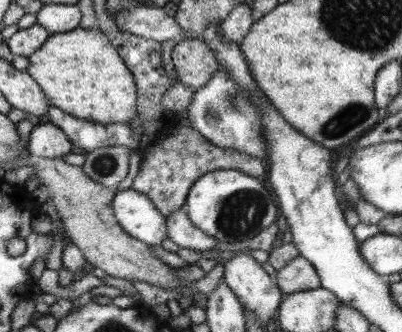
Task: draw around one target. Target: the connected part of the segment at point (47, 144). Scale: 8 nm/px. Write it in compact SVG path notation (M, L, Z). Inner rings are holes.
M35 122L27 144L30 155L48 159L61 158L74 148L67 135L52 122Z

